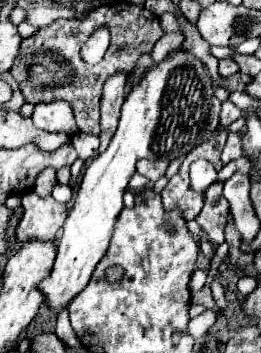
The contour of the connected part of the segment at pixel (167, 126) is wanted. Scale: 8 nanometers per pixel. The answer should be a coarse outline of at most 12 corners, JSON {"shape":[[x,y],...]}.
{"shape":[[182,48],[128,92],[40,290],[56,314],[106,254],[142,158],[184,158],[222,102]]}

